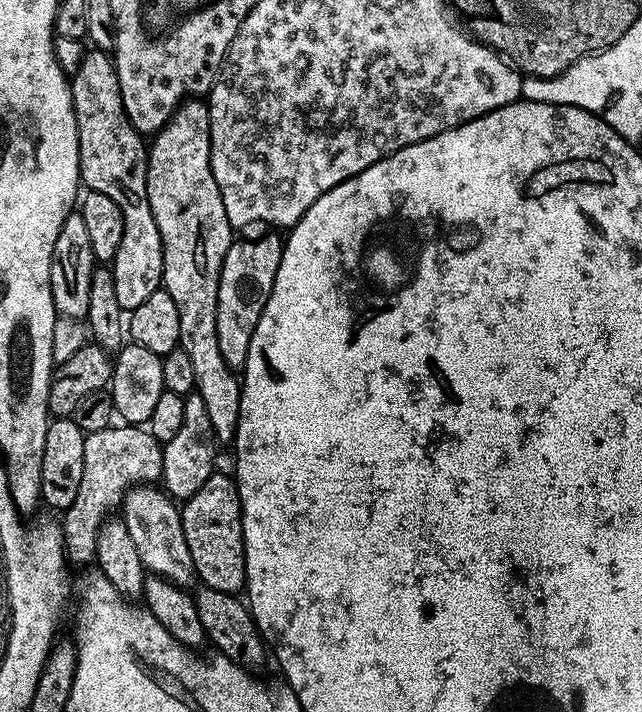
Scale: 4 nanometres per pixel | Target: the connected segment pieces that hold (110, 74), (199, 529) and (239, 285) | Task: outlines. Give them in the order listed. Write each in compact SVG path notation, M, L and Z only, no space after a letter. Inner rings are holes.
M99 50L85 51L82 58L82 66L78 66L78 70L71 73L70 83L72 85L72 101L74 102L74 110L76 111L76 125L78 126L78 146L80 147L80 178L83 187L90 192L98 194L106 194L118 206L118 210L122 210L122 243L118 245L118 254L110 262L112 273L114 274L114 290L118 294L118 306L125 310L131 310L142 306L142 302L146 302L146 298L150 298L150 294L154 294L162 284L164 279L164 251L162 250L162 238L158 234L158 222L154 222L154 214L150 210L150 202L148 201L148 148L146 147L145 137L130 122L130 118L124 109L122 102L122 90L118 82L118 74L116 73L115 59L109 53Z
M221 470L213 471L202 490L183 501L180 508L182 534L186 534L186 546L194 562L197 581L203 587L219 592L240 594L245 591L246 558L244 557L244 531L242 530L242 509L236 481Z
M260 236L257 240L237 239L230 246L222 262L222 274L218 282L218 346L222 349L222 358L226 358L226 366L234 370L243 369L246 354L250 354L250 338L254 338L258 318L262 318L262 310L270 298L270 290L274 286L274 278L278 274L283 253L284 240L281 237Z

